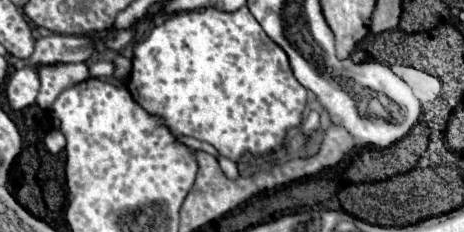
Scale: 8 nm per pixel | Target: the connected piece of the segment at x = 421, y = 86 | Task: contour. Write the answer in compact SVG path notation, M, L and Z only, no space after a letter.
M392 65L390 67L394 71L394 75L398 75L402 81L406 81L410 85L410 89L414 91L414 95L422 101L422 103L430 103L440 95L440 81L424 71L418 71L414 67L402 67L402 65Z

